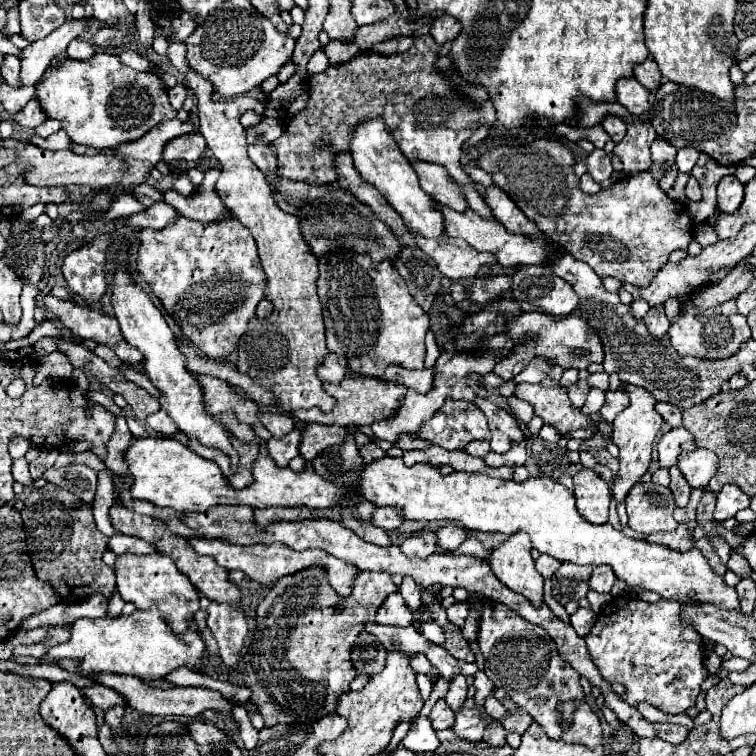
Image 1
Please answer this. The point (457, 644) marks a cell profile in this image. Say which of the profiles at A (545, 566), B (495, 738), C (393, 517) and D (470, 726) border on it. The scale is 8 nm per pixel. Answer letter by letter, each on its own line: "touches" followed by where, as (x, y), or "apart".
A: apart
B: apart
C: apart
D: apart

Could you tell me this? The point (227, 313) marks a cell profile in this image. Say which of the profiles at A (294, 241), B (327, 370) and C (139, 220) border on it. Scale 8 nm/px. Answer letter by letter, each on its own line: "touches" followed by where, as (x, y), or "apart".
A: touches (257, 251)
B: apart
C: touches (160, 229)

